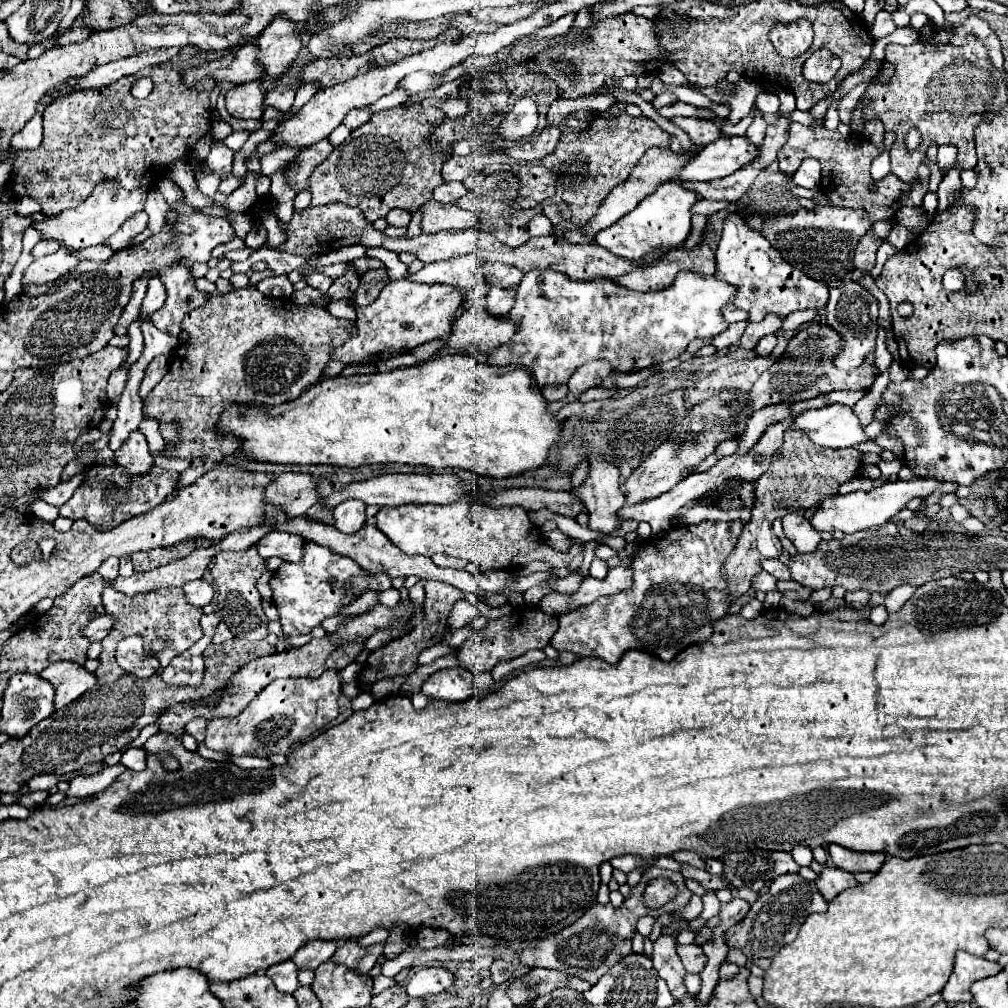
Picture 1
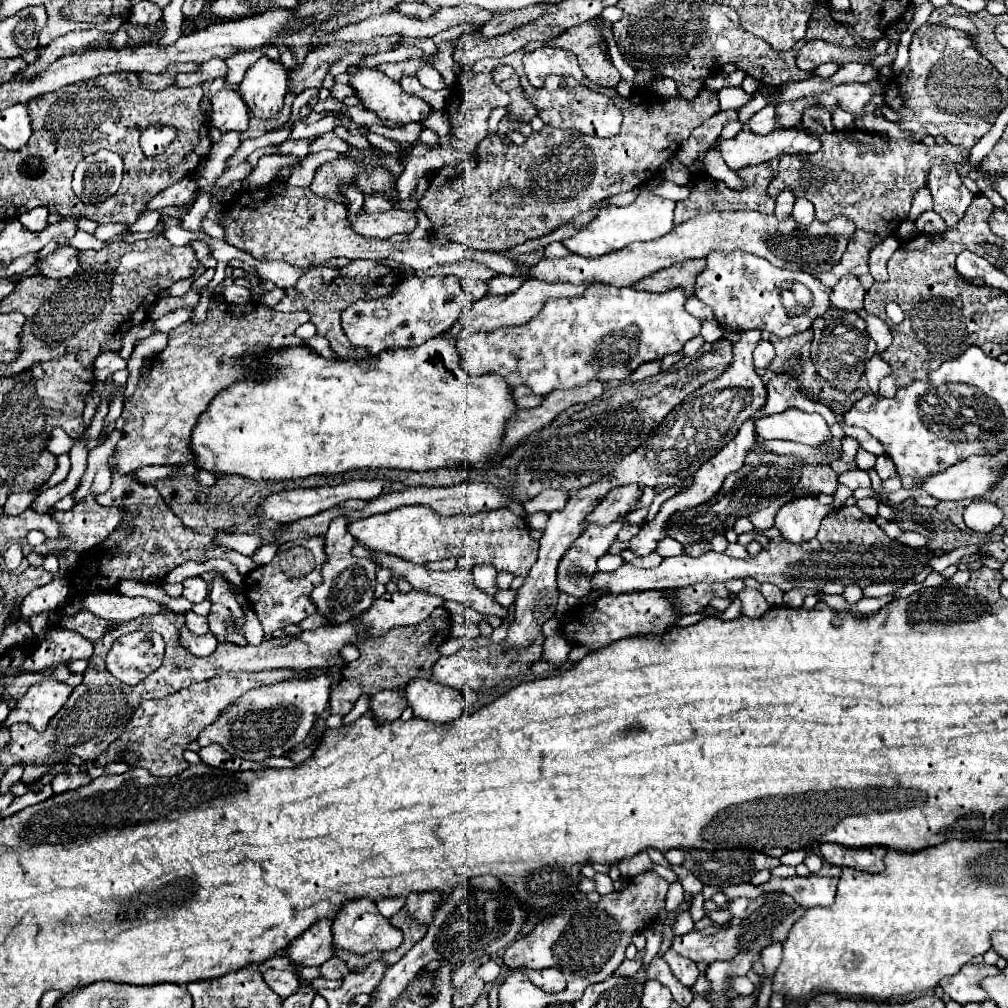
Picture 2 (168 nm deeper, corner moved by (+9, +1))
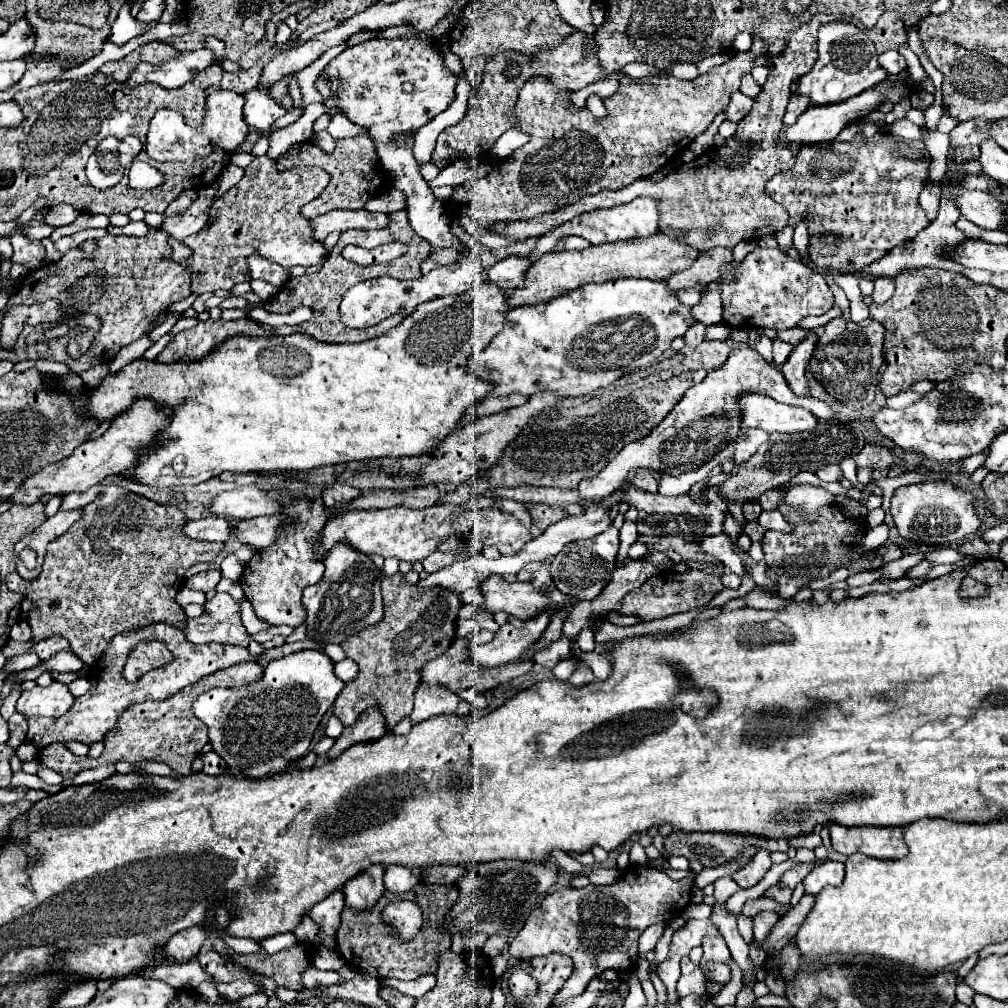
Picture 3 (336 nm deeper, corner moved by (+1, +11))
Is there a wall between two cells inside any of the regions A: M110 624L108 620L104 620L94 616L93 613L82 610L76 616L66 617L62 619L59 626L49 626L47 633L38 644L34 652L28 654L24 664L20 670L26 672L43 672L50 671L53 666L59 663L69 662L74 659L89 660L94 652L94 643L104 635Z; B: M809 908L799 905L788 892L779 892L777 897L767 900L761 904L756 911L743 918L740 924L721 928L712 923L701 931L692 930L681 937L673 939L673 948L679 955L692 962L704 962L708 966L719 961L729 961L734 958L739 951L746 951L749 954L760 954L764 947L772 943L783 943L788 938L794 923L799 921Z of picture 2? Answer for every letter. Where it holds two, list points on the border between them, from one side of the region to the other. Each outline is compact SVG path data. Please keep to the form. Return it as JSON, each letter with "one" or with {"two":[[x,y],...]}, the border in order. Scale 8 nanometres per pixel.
{"A":{"two":[[59,625],[76,630],[93,644]]},"B":"one"}

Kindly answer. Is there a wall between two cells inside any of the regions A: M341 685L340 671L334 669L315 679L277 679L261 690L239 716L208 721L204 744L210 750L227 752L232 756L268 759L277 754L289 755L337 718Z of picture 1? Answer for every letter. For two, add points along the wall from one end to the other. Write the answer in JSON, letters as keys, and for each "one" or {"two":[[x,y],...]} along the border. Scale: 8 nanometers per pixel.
{"A":"one"}

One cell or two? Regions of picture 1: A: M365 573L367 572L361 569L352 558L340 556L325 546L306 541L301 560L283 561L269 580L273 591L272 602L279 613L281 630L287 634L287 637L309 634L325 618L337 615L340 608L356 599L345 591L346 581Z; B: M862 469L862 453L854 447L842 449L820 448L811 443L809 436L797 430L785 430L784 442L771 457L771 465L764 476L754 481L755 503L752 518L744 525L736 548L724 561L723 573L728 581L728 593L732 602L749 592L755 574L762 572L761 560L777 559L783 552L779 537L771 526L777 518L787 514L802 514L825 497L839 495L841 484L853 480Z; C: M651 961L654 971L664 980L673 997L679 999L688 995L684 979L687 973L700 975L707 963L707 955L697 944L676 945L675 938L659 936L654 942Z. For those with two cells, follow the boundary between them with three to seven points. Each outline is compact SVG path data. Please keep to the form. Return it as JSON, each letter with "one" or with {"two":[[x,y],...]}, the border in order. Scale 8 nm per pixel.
{"A":"one","B":"one","C":{"two":[[676,945],[676,954],[687,972]]}}

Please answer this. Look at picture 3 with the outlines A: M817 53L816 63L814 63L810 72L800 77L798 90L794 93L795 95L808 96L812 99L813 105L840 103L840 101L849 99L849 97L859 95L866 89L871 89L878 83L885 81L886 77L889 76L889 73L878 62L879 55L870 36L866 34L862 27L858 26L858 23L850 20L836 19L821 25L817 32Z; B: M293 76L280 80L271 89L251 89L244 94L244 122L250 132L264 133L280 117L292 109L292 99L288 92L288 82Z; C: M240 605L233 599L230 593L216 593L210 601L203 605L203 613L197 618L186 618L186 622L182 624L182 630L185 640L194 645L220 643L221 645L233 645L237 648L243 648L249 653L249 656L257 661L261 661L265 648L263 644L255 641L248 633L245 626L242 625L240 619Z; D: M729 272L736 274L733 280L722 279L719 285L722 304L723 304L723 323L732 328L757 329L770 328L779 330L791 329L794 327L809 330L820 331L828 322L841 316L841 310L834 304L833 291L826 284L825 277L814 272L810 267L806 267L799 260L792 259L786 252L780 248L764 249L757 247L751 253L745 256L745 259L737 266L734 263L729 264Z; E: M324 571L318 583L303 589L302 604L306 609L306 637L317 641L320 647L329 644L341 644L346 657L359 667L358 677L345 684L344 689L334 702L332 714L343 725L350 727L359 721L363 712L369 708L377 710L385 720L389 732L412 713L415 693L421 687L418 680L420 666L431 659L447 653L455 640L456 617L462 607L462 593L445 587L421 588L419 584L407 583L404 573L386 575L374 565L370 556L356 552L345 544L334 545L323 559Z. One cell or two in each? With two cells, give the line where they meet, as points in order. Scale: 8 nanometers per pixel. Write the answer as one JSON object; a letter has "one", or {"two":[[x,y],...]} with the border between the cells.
{"A":"one","B":{"two":[[268,89],[267,93],[286,111]]},"C":"one","D":{"two":[[834,306],[821,315],[804,317],[798,325]]},"E":{"two":[[381,572],[379,590],[383,616],[377,623],[349,636],[341,644]]}}

